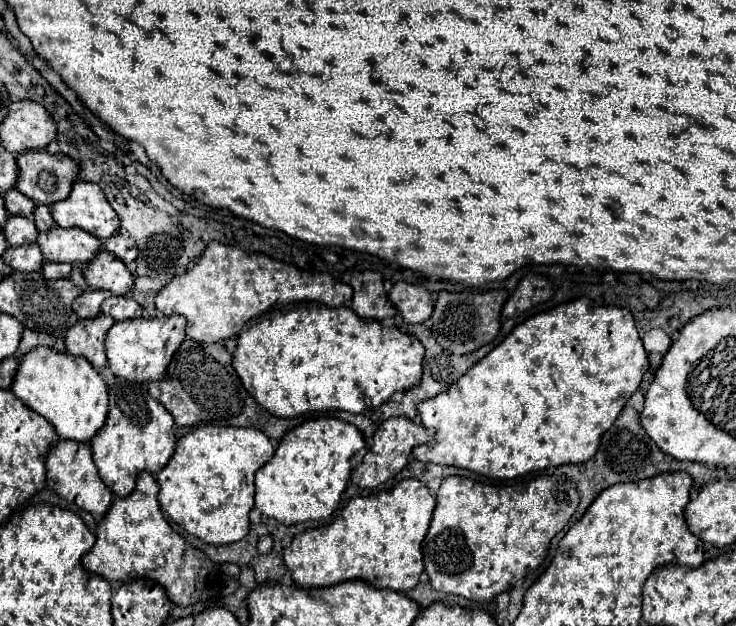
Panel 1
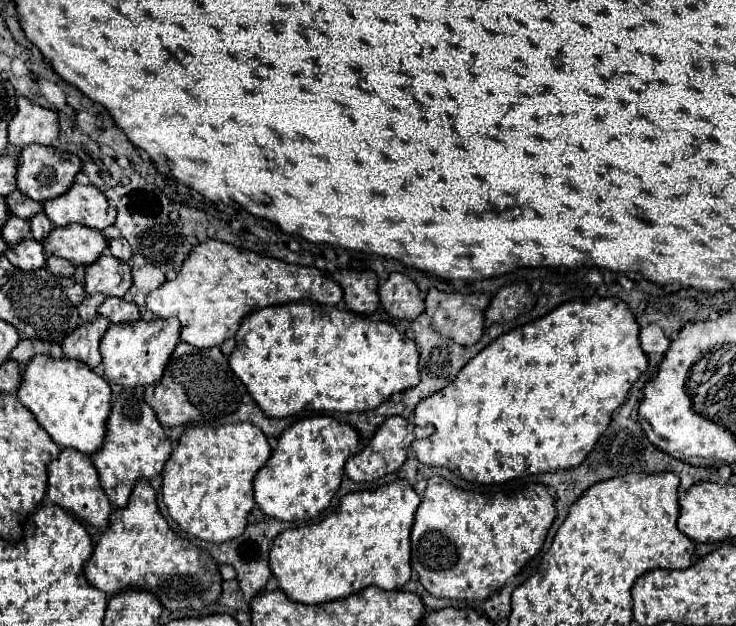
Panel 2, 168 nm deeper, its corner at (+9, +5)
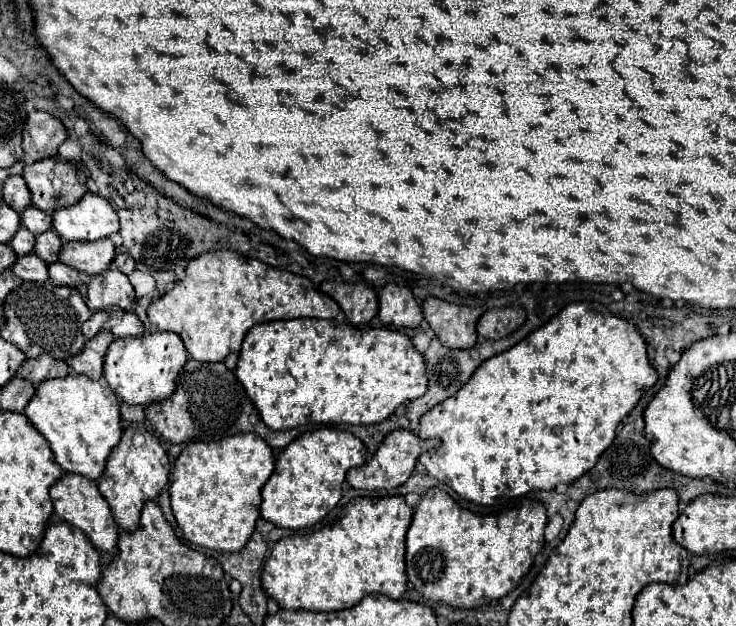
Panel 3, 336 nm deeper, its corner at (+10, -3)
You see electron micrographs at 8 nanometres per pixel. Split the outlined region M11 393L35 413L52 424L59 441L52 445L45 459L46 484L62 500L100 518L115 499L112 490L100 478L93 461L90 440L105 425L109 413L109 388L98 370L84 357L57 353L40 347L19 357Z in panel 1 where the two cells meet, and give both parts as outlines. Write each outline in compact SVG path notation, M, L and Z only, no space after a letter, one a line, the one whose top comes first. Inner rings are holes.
M40 347L19 357L11 393L52 424L59 439L90 444L105 425L109 413L109 388L98 370L84 357Z
M59 439L56 445L52 445L46 456L45 469L45 486L54 491L62 500L88 511L97 518L104 516L111 507L115 496L112 490L102 482L89 444Z

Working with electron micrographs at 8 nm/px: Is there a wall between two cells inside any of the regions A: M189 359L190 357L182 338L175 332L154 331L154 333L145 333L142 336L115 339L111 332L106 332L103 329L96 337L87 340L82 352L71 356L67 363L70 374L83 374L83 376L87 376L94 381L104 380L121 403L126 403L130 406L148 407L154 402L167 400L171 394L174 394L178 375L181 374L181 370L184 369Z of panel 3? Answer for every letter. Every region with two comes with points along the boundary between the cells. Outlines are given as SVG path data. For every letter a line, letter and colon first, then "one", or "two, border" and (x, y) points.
A: two, border (114, 338), (107, 347), (103, 360), (102, 379)

